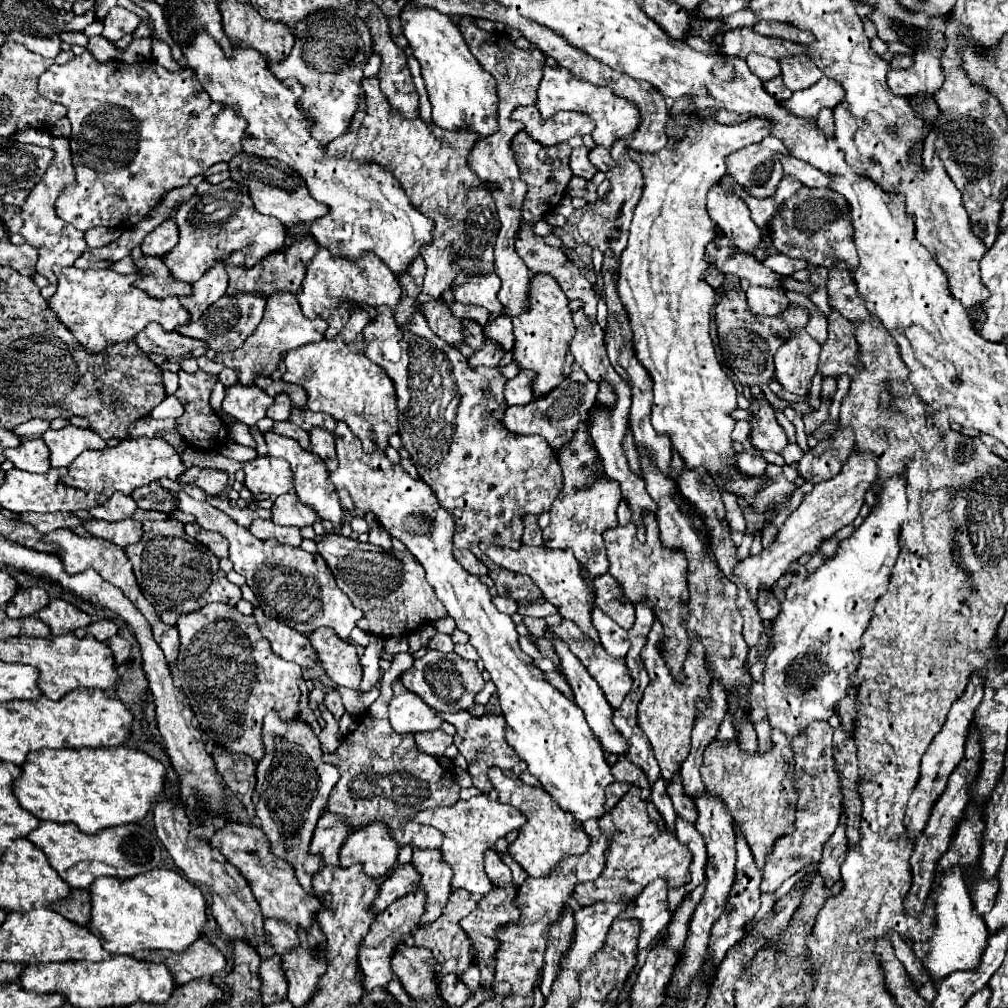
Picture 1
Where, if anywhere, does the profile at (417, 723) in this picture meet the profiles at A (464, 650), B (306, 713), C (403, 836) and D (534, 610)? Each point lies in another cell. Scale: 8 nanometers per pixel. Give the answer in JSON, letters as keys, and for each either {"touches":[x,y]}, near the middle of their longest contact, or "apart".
{"A":"apart","B":"apart","C":{"touches":[387,712]},"D":"apart"}

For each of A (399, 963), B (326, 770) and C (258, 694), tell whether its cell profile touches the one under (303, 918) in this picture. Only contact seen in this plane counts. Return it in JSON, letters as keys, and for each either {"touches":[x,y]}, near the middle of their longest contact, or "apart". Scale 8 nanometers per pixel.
{"A":"apart","B":{"touches":[283,860]},"C":"apart"}

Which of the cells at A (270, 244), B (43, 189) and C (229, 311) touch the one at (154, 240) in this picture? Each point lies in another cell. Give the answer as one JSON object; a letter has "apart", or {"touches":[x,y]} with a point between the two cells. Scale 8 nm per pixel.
{"A":{"touches":[177,237]},"B":"apart","C":"apart"}

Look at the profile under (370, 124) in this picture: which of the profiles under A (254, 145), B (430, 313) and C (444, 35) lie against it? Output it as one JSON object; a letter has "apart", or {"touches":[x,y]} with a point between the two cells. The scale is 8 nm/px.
{"A":{"touches":[400,186]},"B":{"touches":[429,300]},"C":{"touches":[455,131]}}

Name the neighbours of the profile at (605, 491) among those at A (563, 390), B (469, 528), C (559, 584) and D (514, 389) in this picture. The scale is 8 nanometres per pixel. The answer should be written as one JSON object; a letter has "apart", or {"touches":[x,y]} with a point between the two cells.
{"A":{"touches":[574,436]},"B":{"touches":[562,481]},"C":{"touches":[569,551]},"D":"apart"}

